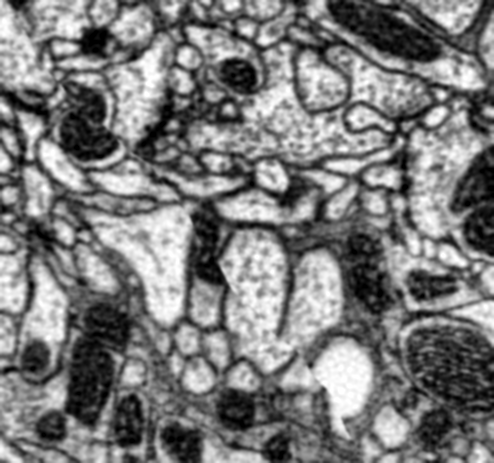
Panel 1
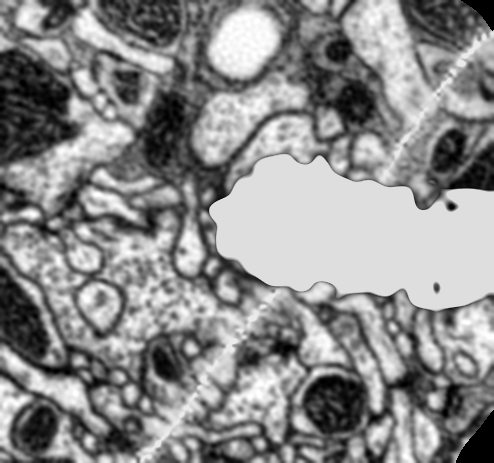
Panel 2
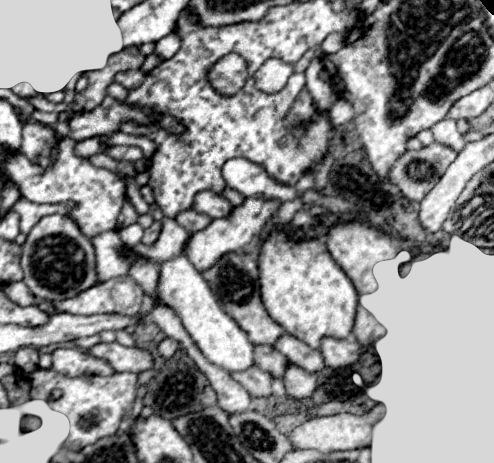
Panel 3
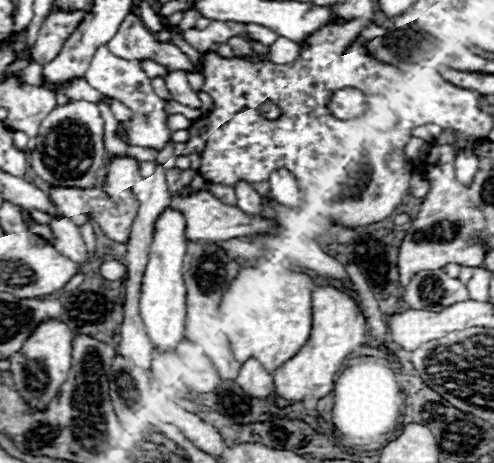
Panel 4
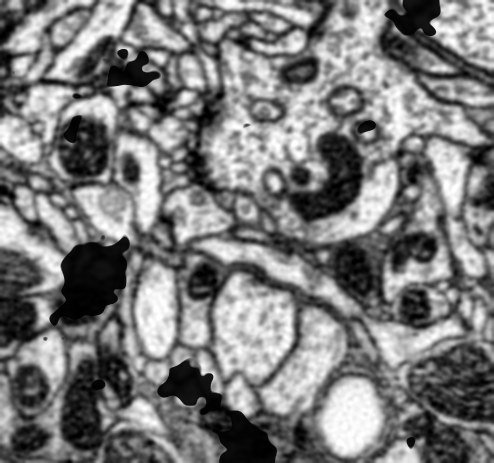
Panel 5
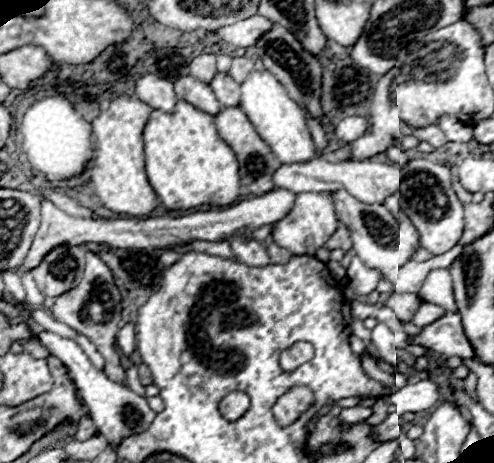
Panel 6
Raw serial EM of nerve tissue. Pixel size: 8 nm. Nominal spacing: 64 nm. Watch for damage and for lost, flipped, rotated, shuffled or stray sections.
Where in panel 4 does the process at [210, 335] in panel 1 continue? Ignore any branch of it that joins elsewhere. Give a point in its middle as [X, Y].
[219, 350]

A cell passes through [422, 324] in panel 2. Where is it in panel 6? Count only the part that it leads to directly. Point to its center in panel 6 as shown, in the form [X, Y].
[453, 130]

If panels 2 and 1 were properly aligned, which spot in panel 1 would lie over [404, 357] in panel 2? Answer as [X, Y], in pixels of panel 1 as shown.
[57, 215]

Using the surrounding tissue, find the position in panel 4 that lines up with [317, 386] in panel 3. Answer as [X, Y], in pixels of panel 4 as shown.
[215, 384]

